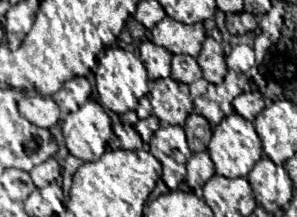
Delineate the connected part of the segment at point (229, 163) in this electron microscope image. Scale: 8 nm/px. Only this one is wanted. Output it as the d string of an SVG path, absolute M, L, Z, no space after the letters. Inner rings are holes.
M232 113L214 127L208 153L218 175L246 177L262 159L262 143L254 125L238 113Z

